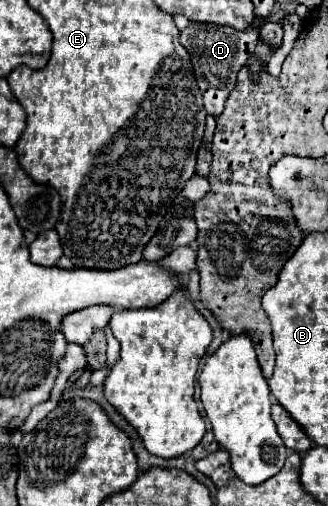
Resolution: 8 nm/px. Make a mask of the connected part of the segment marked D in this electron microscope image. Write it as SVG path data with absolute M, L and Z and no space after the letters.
M189 23L187 29L181 31L181 45L189 51L191 63L195 69L197 85L203 93L203 103L209 115L217 117L223 111L225 99L229 97L231 89L237 83L237 73L245 65L249 51L255 49L255 43L259 39L259 29L251 31L237 31L231 27L221 25L209 25L209 23Z

